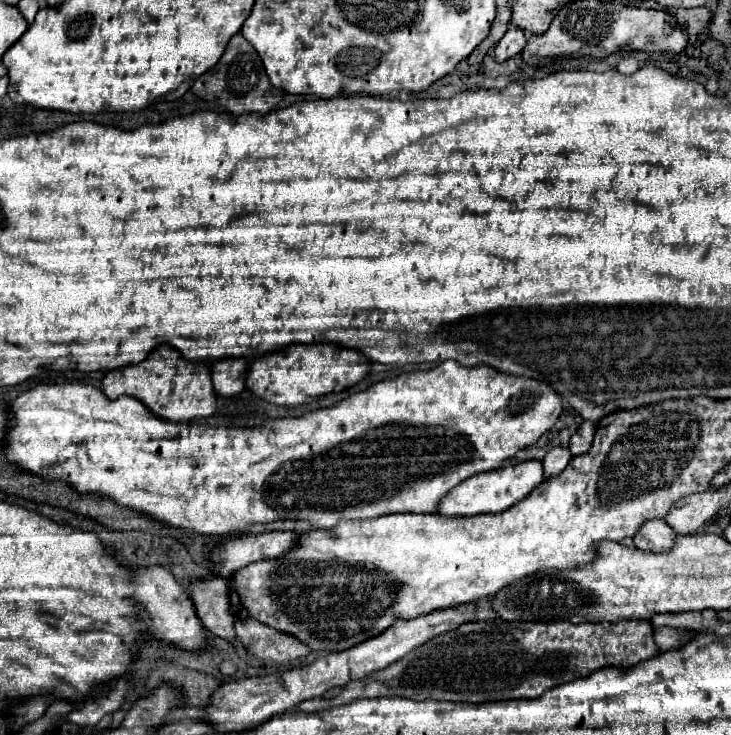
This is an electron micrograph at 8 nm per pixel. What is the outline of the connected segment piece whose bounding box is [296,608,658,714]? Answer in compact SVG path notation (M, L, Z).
M480 610L476 620L474 622L468 622L464 624L462 628L454 630L454 632L446 632L442 636L436 636L432 638L432 642L426 642L424 646L420 646L420 650L414 650L412 654L404 656L400 662L394 662L392 666L384 668L384 670L378 670L374 674L370 674L368 678L362 678L362 680L356 680L356 682L348 682L346 686L342 688L332 688L328 690L324 696L318 696L314 700L304 700L296 706L296 710L302 710L306 714L314 714L314 712L320 712L320 710L328 710L328 708L334 708L334 706L344 706L344 704L350 704L350 702L356 702L356 700L362 700L362 698L380 698L380 696L402 696L402 698L410 698L410 700L450 700L450 702L472 702L472 704L480 704L480 702L498 702L498 700L514 700L514 698L538 698L542 696L546 690L554 688L554 686L560 686L560 684L566 684L574 678L580 678L580 676L588 676L590 672L598 670L598 668L604 668L604 666L634 666L642 660L648 660L652 656L658 654L658 648L652 640L652 624L648 620L644 622L618 622L618 624L572 624L572 622L564 622L564 620L558 620L558 622L522 622L522 624L516 624L516 622L506 622L506 620L500 620L496 616L494 610Z

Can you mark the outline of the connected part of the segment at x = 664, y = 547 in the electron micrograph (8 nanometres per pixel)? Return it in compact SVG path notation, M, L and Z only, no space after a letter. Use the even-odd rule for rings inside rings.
M656 520L656 522L646 522L640 528L640 534L636 534L634 544L638 550L662 554L662 552L672 550L676 538L678 538L678 534L666 522Z

